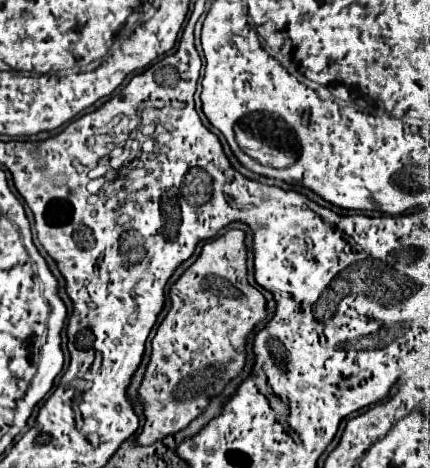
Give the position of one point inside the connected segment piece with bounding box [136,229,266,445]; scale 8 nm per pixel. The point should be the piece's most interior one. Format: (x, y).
(201, 344)

